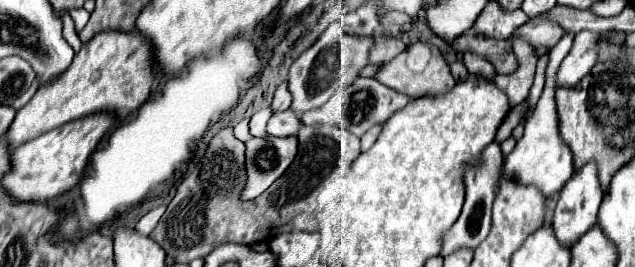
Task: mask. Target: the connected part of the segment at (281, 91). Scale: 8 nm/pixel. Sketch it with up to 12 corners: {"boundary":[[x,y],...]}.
{"boundary":[[287,83],[279,85],[271,111],[287,111],[291,105],[291,95]]}

